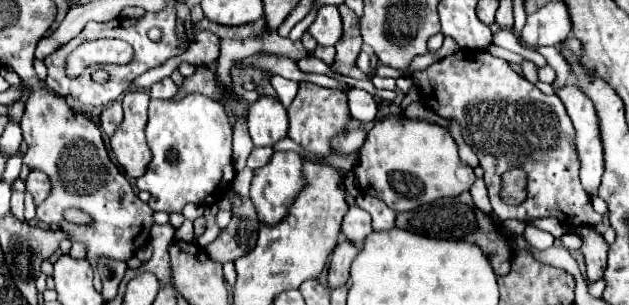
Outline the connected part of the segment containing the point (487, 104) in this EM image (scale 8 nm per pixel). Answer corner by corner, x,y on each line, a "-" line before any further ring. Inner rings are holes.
459,50
435,64
431,64
423,72
415,72
413,80
419,82
421,86
421,96
423,100
431,106
433,112
439,116
451,116
461,124
461,132
465,138
465,118
475,134
475,148
473,152
479,156
479,164
485,170
485,184
489,190
493,214
499,216
501,220
521,220
521,222
531,222
535,218
559,218
565,222
565,226
575,228
575,226
585,226
593,224
597,226
603,216
593,210
589,194
583,190
579,182
579,156
575,148
575,128
571,124
571,118
567,116
567,110
563,102
553,94
545,96
535,84
527,82
523,76
519,76
505,60
491,56
485,50
-
511,168
521,168
527,172
527,200
519,206
509,206
499,198
501,190
501,174
511,170

